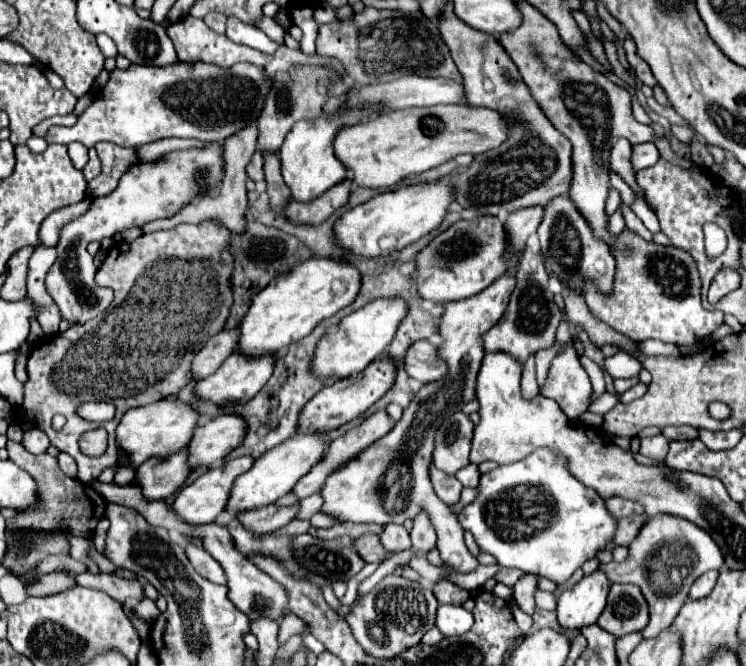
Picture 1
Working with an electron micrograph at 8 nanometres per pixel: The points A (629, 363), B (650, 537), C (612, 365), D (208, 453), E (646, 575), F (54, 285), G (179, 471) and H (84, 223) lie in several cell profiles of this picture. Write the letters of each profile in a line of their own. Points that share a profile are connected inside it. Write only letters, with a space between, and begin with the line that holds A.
A C
B E
D
F H
G

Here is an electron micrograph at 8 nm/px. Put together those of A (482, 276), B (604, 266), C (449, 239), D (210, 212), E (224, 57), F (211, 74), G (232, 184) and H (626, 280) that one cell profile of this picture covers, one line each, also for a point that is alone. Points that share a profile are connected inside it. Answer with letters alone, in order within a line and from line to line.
A C
B
D G
E
F
H

